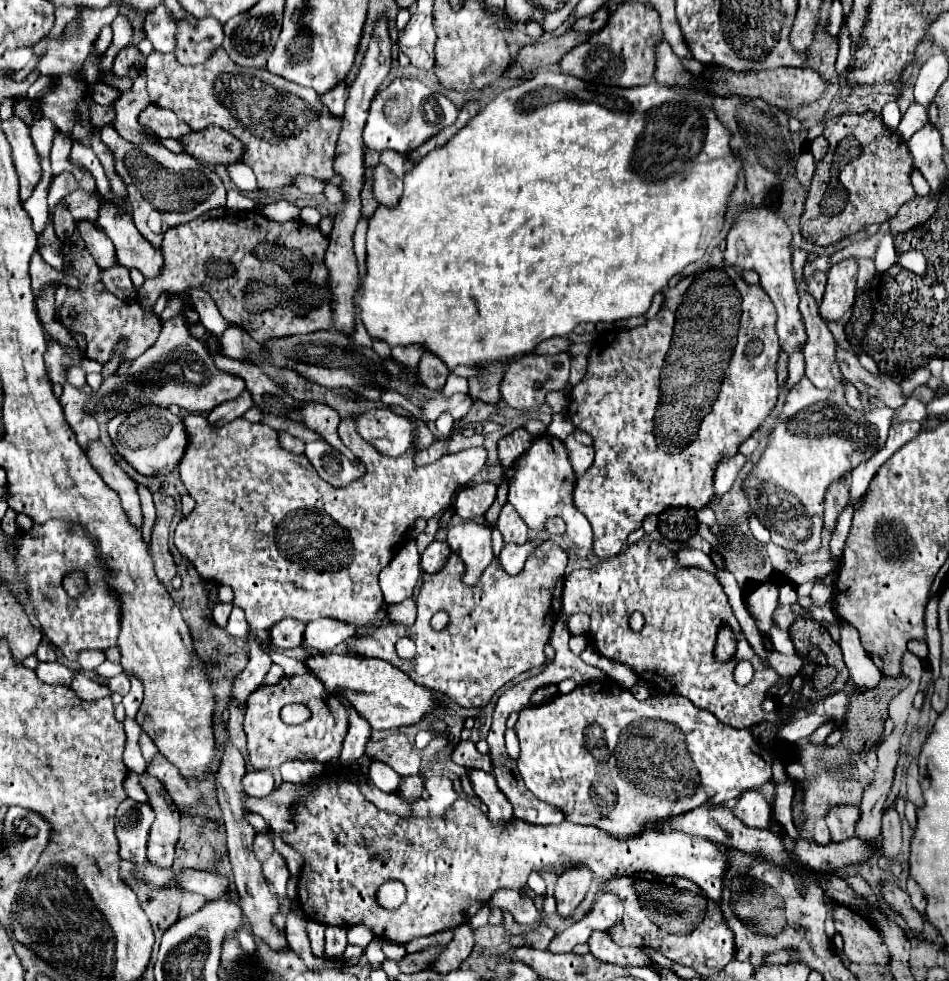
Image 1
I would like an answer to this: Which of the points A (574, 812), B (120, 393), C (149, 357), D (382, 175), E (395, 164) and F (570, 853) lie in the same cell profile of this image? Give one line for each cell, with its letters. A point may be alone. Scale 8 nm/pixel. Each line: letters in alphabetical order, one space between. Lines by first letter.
A
B C
D
E
F

